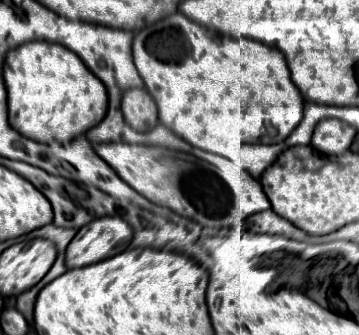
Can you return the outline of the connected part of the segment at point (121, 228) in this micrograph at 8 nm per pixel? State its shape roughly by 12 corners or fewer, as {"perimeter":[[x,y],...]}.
{"perimeter":[[104,216],[78,230],[66,266],[82,268],[124,252],[132,228]]}

